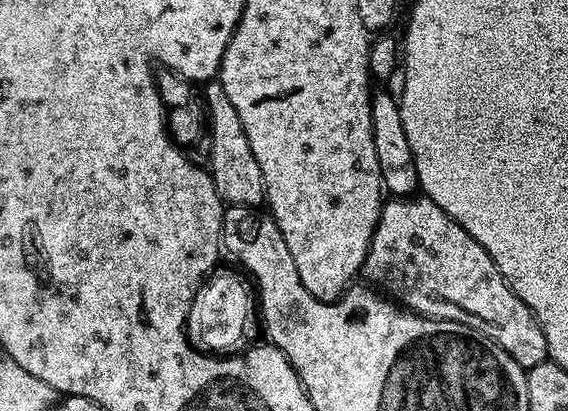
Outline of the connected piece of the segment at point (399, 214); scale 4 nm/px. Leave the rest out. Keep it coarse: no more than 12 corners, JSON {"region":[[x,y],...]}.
{"region":[[435,201],[382,206],[363,275],[520,367],[549,359],[532,309]]}

